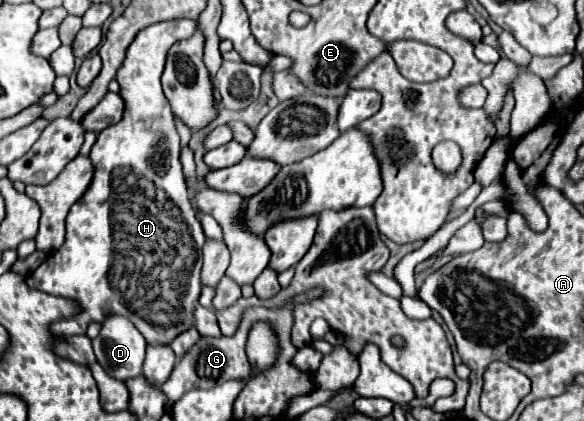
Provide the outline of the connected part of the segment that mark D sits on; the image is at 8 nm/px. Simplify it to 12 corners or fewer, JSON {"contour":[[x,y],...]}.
{"contour":[[108,317],[92,347],[110,377],[142,373],[146,341],[126,317]]}

